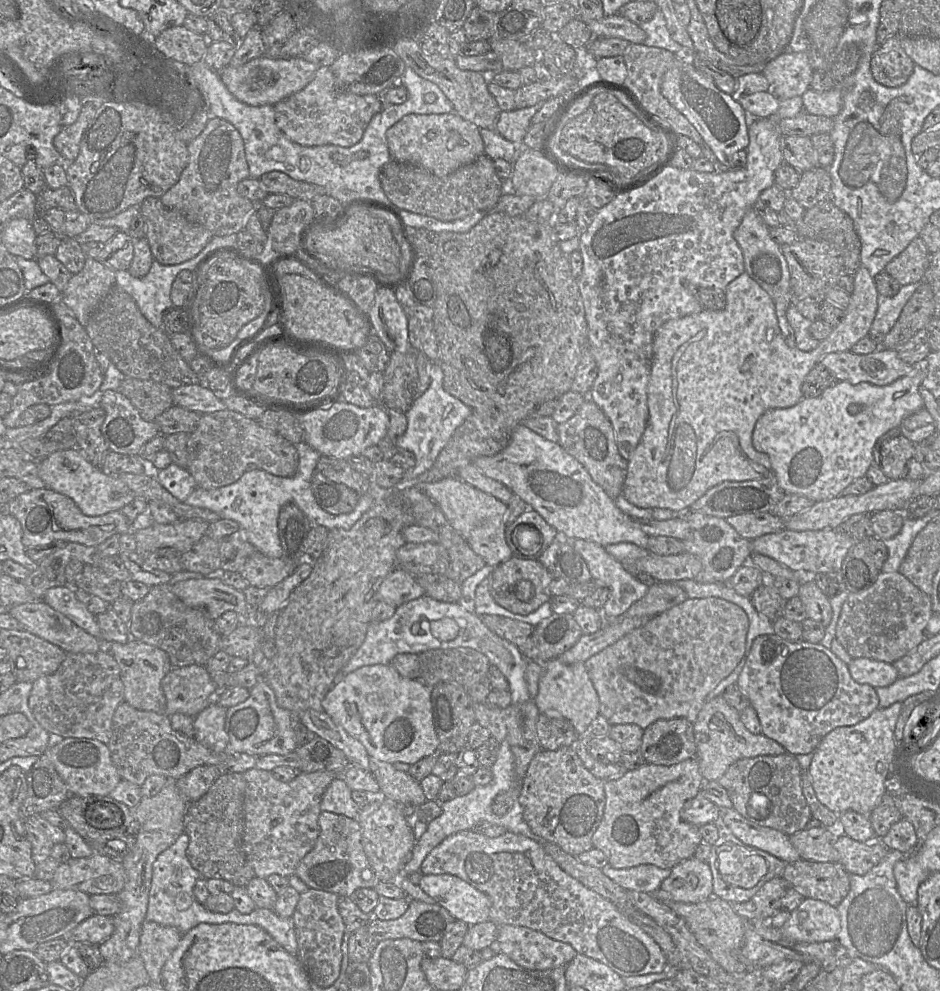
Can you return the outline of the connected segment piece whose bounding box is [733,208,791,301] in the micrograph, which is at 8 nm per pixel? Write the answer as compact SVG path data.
M751 208L734 230L733 237L742 250L746 273L767 291L774 301L774 298L790 292L791 285L787 261L780 245L770 236L769 229L755 208Z

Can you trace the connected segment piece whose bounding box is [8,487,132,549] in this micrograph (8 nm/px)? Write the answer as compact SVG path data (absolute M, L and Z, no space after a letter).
M46 487L30 489L20 494L8 503L8 511L21 523L22 543L26 549L55 541L97 546L115 534L132 531L127 518L120 510L101 516L86 516L71 498Z

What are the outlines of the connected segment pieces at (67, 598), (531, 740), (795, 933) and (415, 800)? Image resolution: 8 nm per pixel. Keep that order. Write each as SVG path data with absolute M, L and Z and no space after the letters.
M71 586L53 587L48 589L42 599L46 604L69 618L88 634L101 640L101 632L96 616L75 595Z
M533 699L519 704L510 704L507 708L490 708L485 703L474 703L476 721L489 730L499 743L507 741L514 755L515 776L511 787L499 793L493 800L492 810L498 816L507 814L515 802L519 800L524 778L534 756L542 749L537 735L539 709Z
M804 898L780 927L783 936L796 943L835 940L840 929L840 915L837 908L812 898Z
M370 757L369 765L385 798L406 806L419 806L427 800L420 782L408 772L397 770L392 763L374 757Z

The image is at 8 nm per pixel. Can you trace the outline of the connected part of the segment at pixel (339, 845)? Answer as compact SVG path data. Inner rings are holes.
M321 811L319 835L313 848L298 864L295 875L310 889L350 897L359 888L374 888L378 882L362 845L361 826L356 819Z

